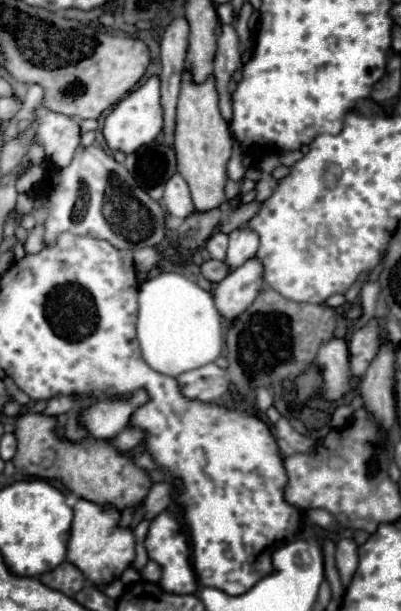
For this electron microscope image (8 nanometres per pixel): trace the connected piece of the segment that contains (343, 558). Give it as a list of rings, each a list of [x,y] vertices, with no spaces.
[[[345,537],[337,543],[337,569],[341,575],[343,587],[349,585],[351,575],[355,573],[355,567],[357,567],[357,543]]]

